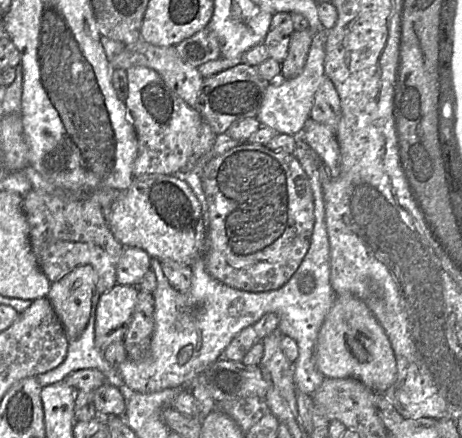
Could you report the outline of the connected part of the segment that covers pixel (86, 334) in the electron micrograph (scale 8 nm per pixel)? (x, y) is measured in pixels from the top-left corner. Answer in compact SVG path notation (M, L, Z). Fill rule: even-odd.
M100 294L92 296L89 321L81 336L69 341L68 351L64 361L57 367L36 376L41 387L62 382L70 373L81 369L97 369L106 378L106 383L121 387L123 382L116 368L104 358L103 353L95 346L95 316Z

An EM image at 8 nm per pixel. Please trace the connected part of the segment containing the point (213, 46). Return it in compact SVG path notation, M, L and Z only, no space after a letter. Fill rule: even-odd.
M208 25L179 42L175 48L181 59L195 68L221 57L219 40Z

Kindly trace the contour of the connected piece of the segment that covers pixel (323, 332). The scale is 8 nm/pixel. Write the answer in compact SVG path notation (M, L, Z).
M349 293L337 294L319 330L315 362L326 378L355 378L376 393L384 393L395 381L396 358L391 343L368 306Z

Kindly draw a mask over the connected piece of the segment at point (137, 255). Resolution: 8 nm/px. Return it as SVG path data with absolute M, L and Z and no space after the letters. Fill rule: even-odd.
M124 247L116 267L118 285L137 286L151 269L151 257L144 250Z

